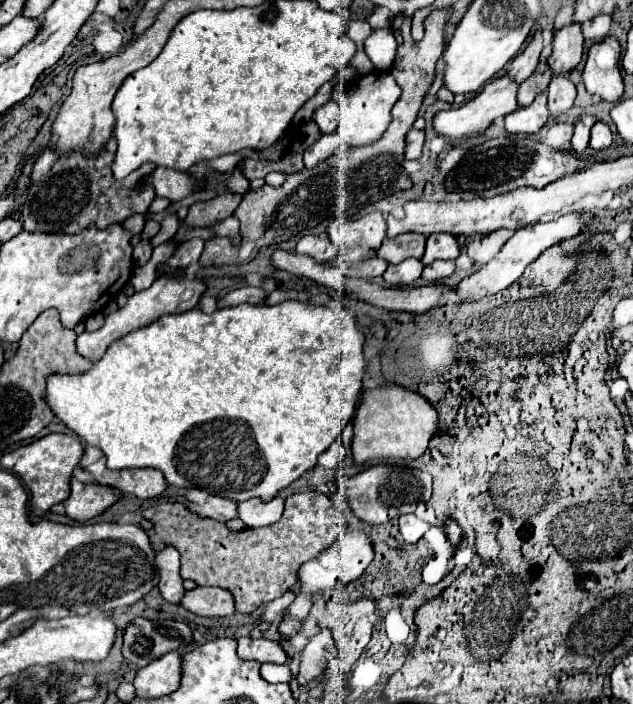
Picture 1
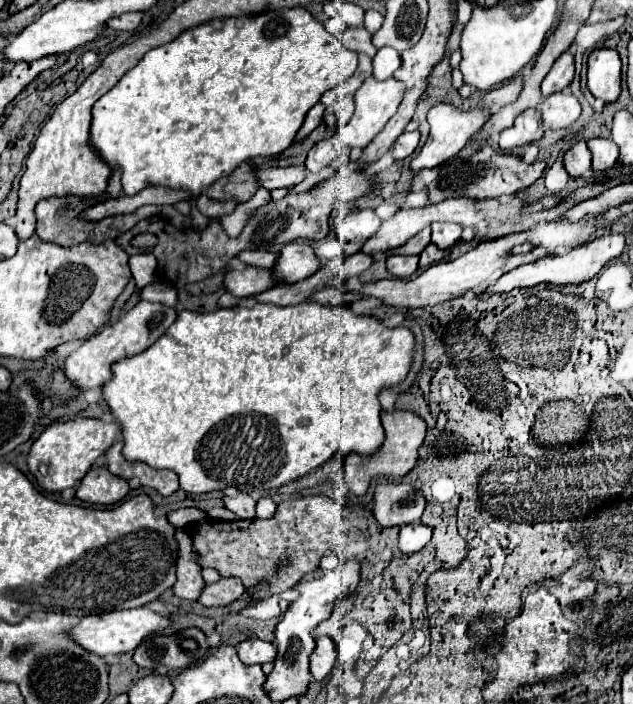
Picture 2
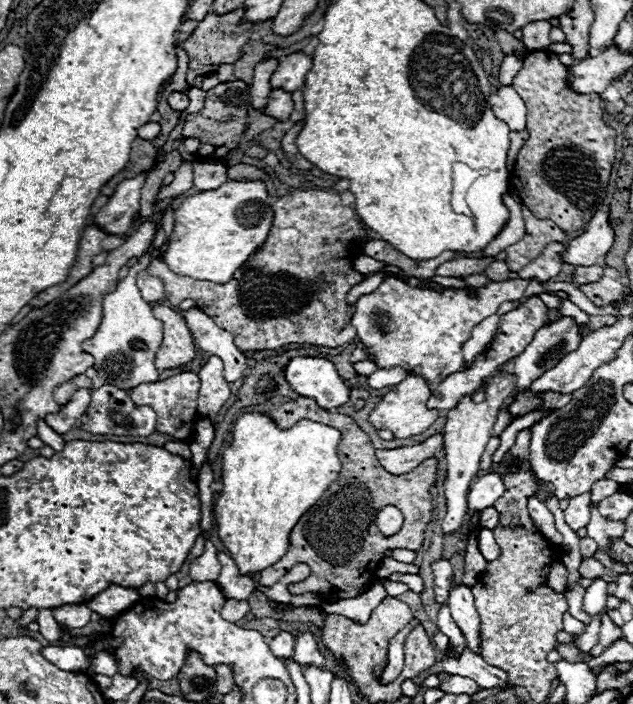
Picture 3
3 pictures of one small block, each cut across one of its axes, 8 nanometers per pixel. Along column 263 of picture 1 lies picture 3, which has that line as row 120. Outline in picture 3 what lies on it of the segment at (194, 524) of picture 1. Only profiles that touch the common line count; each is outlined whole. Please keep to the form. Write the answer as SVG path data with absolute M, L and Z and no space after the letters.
M534 50L524 58L524 66L514 78L514 90L528 104L530 138L512 168L512 188L536 218L552 220L564 232L582 230L604 204L616 154L616 130L604 122L602 98L570 90L568 68L546 50Z

